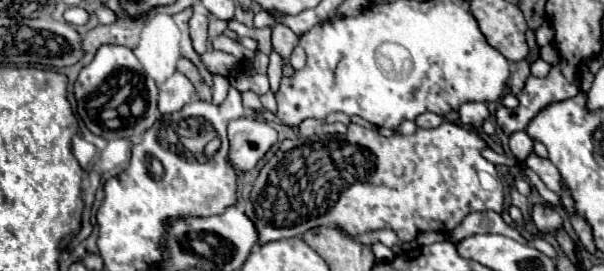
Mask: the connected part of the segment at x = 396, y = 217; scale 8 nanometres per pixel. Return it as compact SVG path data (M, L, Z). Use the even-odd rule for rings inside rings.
M449 120L437 128L417 128L411 136L395 134L385 138L377 130L349 124L345 136L313 134L309 138L285 140L261 168L251 196L245 202L245 214L255 222L261 244L293 238L311 228L331 224L339 224L351 234L389 228L401 242L411 242L419 232L427 230L451 234L467 214L483 210L501 212L503 208L503 186L495 166L481 156L483 146L485 142L477 132L469 132Z

